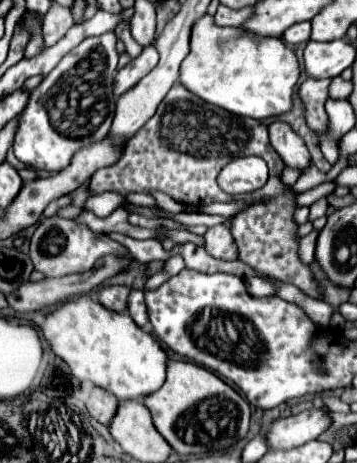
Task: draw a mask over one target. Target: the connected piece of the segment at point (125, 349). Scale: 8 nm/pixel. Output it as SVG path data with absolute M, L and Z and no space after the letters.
M89 295L67 299L53 313L47 313L39 327L51 351L69 365L77 379L111 391L119 401L141 401L165 381L167 355L161 345L137 327L127 313L109 311Z

